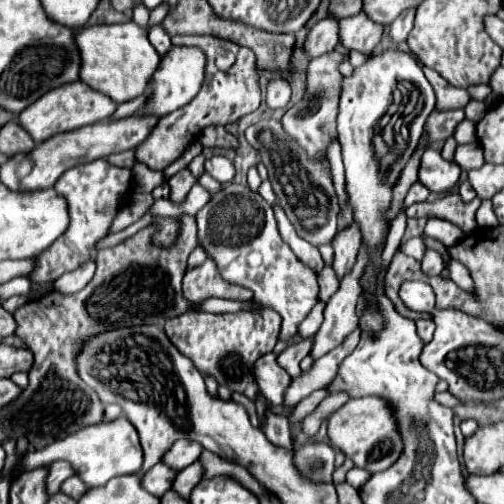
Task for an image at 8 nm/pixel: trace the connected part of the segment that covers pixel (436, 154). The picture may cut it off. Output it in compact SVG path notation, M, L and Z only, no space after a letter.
M428 147L420 161L418 181L434 193L450 191L460 177L460 167L454 161L446 161L440 151Z

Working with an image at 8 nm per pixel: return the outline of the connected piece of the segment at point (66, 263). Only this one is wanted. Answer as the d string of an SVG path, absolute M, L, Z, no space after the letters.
M96 159L86 165L76 165L62 173L62 177L56 181L54 189L68 199L68 211L70 211L70 225L66 233L52 243L42 255L36 259L36 269L32 271L34 283L50 281L54 283L62 273L76 269L84 261L92 257L92 247L96 241L108 235L108 227L118 213L124 195L130 191L132 173L126 167L114 167L106 159Z

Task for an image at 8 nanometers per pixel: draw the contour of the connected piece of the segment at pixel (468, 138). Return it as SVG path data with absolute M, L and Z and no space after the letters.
M464 119L459 123L454 133L454 139L458 144L467 144L477 141L476 125L474 122Z

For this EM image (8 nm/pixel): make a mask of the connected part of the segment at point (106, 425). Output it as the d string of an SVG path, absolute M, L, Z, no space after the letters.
M122 415L114 421L100 421L96 425L86 425L84 429L72 433L70 437L66 437L62 441L54 441L48 447L27 452L22 457L22 461L18 463L20 473L50 464L58 461L58 459L70 461L74 471L78 473L78 477L88 487L98 487L98 485L108 483L112 477L138 473L140 467L142 467L142 447L140 447L140 441L138 441L136 427Z

